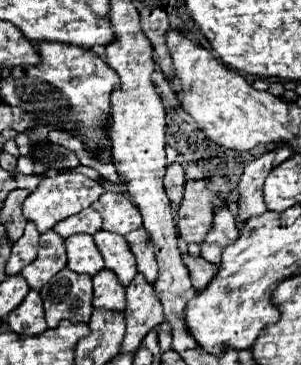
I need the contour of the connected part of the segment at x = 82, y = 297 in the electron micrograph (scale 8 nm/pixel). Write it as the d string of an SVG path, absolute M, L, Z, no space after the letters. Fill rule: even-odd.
M66 267L56 273L40 291L48 327L68 319L72 323L88 323L92 315L92 277L78 275Z

